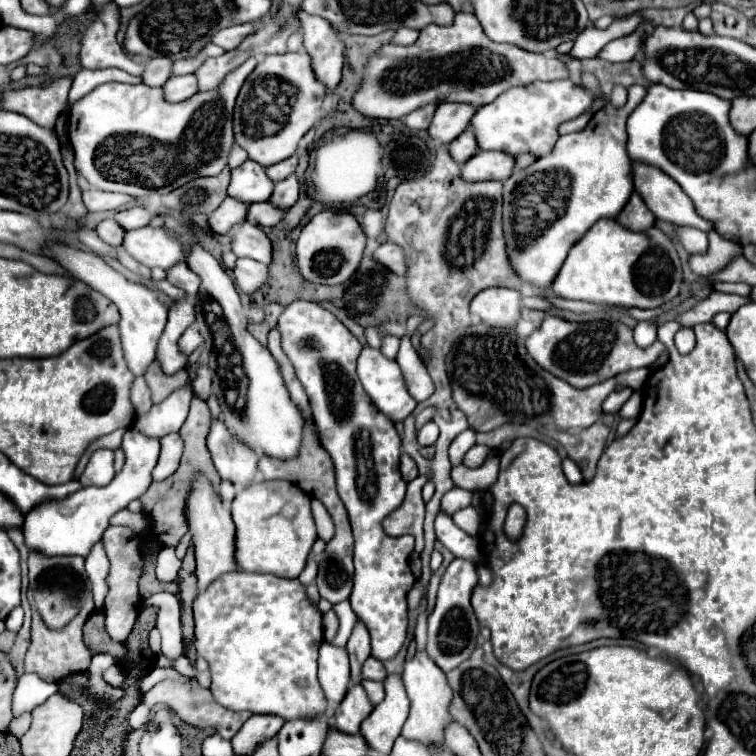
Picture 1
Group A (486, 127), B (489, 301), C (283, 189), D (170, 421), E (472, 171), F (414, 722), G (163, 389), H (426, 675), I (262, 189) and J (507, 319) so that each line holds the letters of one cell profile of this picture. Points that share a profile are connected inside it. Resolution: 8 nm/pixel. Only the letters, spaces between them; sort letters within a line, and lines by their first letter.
A
B J
C
D
E
F H
G
I

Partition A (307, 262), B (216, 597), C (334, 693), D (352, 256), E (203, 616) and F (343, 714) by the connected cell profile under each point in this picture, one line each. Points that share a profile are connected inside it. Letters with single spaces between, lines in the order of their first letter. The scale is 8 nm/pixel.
A D
B E
C
F

